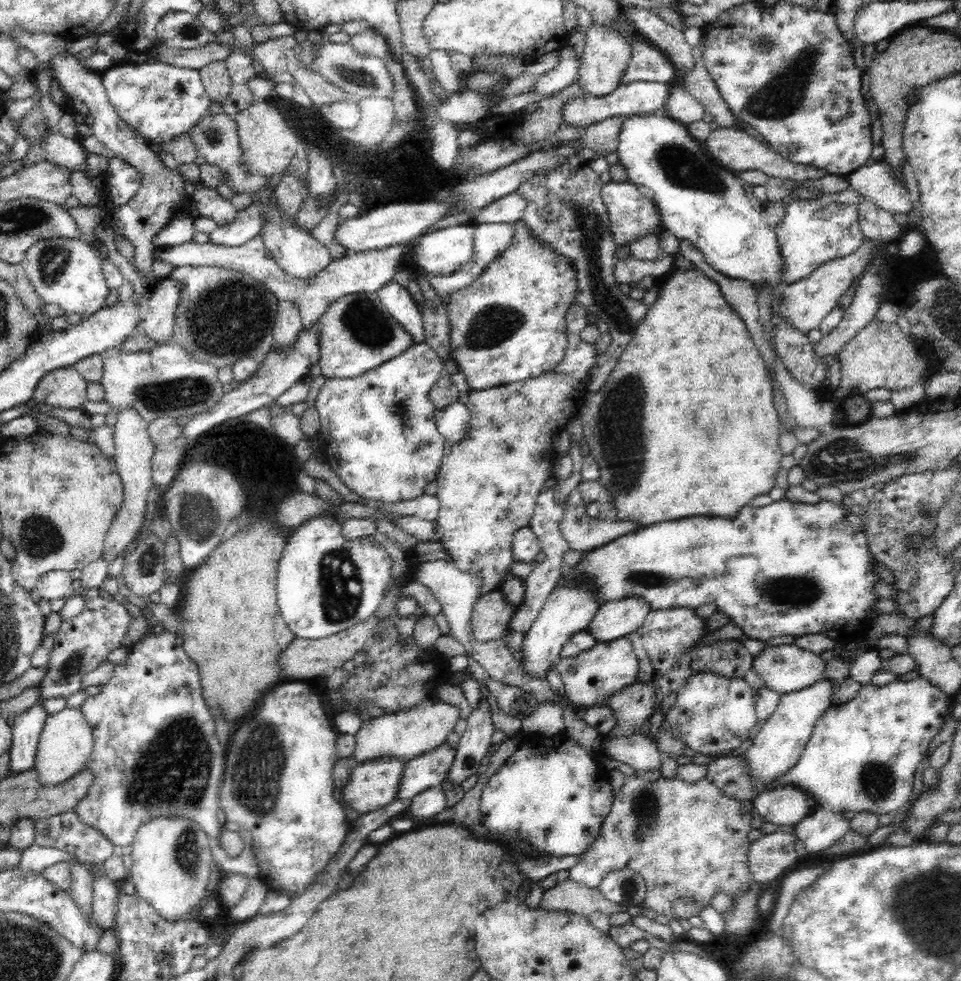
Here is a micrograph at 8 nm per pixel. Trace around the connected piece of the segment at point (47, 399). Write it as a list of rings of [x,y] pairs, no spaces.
[[[74,366],[51,371],[36,385],[34,401],[60,409],[80,410],[88,401],[88,381]]]

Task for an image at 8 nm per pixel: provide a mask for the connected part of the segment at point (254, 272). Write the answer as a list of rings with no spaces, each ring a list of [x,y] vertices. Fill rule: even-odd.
[[[260,233],[242,246],[220,246],[209,242],[194,243],[194,241],[188,240],[188,242],[178,246],[156,248],[152,260],[164,260],[164,262],[172,263],[175,267],[210,265],[247,272],[254,280],[262,282],[272,297],[276,297],[279,301],[296,302],[301,314],[302,329],[303,331],[310,331],[314,322],[322,316],[330,304],[342,296],[354,292],[374,292],[390,282],[397,268],[402,265],[405,254],[409,252],[418,238],[416,236],[410,242],[402,242],[402,244],[378,250],[366,250],[364,252],[349,250],[346,256],[341,259],[334,259],[324,270],[320,270],[316,276],[310,276],[310,278],[292,278],[280,268],[280,265],[273,258],[266,257],[262,244],[263,238]]]

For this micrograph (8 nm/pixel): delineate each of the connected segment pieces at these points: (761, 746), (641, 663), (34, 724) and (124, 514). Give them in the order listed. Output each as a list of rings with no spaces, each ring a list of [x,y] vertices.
[[[820,679],[816,684],[796,692],[781,695],[776,712],[762,722],[759,733],[752,740],[751,747],[742,755],[746,757],[750,777],[758,785],[756,795],[762,791],[770,790],[769,784],[780,775],[794,768],[800,755],[810,740],[817,720],[828,710],[832,703],[836,686],[830,679]]]
[[[673,607],[669,610],[653,609],[638,630],[627,634],[634,652],[638,655],[638,683],[656,685],[654,712],[661,708],[663,714],[676,700],[678,691],[685,685],[686,679],[700,671],[710,671],[728,678],[742,678],[752,667],[753,656],[738,639],[718,641],[713,644],[694,647],[704,633],[708,618],[696,616],[692,607]]]
[[[42,703],[27,708],[16,716],[12,724],[10,744],[10,775],[30,770],[36,759],[36,752],[49,714]]]
[[[132,408],[118,411],[117,420],[113,424],[113,443],[115,444],[116,469],[118,469],[118,475],[123,484],[123,501],[104,540],[102,557],[108,564],[115,556],[122,554],[128,543],[132,542],[136,536],[136,532],[140,530],[144,514],[146,514],[146,498],[153,484],[154,443],[148,434],[148,421]]]

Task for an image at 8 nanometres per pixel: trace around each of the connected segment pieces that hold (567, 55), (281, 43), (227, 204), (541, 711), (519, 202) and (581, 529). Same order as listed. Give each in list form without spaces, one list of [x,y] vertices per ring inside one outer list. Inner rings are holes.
[[[570,44],[566,45],[559,50],[559,63],[550,72],[542,74],[536,80],[532,92],[545,95],[559,93],[577,80],[580,67],[581,63],[576,58],[576,52],[570,47]]]
[[[292,35],[281,36],[261,43],[256,41],[251,53],[260,64],[263,64],[265,76],[272,79],[276,74],[287,71],[286,50],[298,45],[301,45],[301,42],[297,42]]]
[[[197,183],[193,198],[200,216],[212,218],[218,227],[228,226],[236,220],[239,210],[232,205],[231,199],[224,199],[216,188]]]
[[[550,701],[539,703],[536,710],[521,723],[521,731],[530,734],[540,734],[552,737],[556,733],[564,732],[563,709],[560,705]]]
[[[511,192],[486,204],[480,212],[476,212],[472,223],[514,223],[516,220],[521,220],[526,206],[528,206],[526,197]]]
[[[574,489],[566,502],[564,516],[560,524],[560,531],[562,531],[564,539],[570,543],[570,548],[575,551],[580,550],[584,552],[600,548],[600,546],[604,546],[616,540],[616,538],[620,538],[620,536],[630,534],[630,532],[634,532],[634,530],[638,530],[641,527],[640,523],[636,523],[636,521],[632,521],[632,519],[622,520],[614,518],[612,520],[600,520],[588,516],[582,502],[580,491]]]

